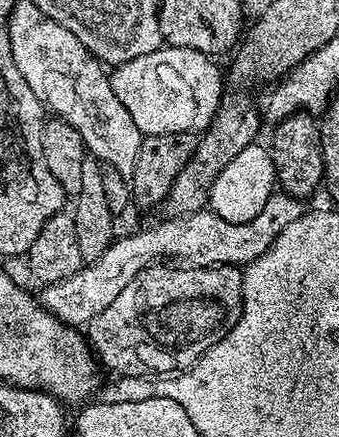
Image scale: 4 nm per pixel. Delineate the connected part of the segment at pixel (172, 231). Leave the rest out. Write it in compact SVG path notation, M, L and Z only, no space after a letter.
M274 193L263 205L263 209L259 209L259 213L246 223L223 221L223 217L219 217L211 209L162 218L162 223L157 223L130 239L118 238L111 244L103 257L96 261L98 279L93 279L89 269L82 269L64 283L46 286L44 306L62 323L80 328L88 325L93 316L107 309L107 305L111 305L111 301L119 297L119 289L123 289L123 285L127 285L127 281L134 279L144 267L162 259L176 261L186 267L244 268L255 262L275 241L275 237L279 237L279 233L283 233L283 229L287 229L287 225L291 225L291 221L298 219L302 213L302 200L294 199L292 195Z

